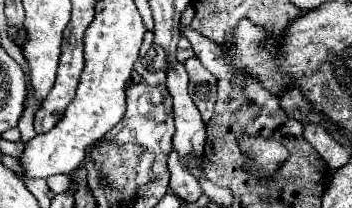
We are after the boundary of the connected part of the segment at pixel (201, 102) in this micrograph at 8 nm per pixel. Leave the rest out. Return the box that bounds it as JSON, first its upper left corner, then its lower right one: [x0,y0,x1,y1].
[185,57,217,123]

